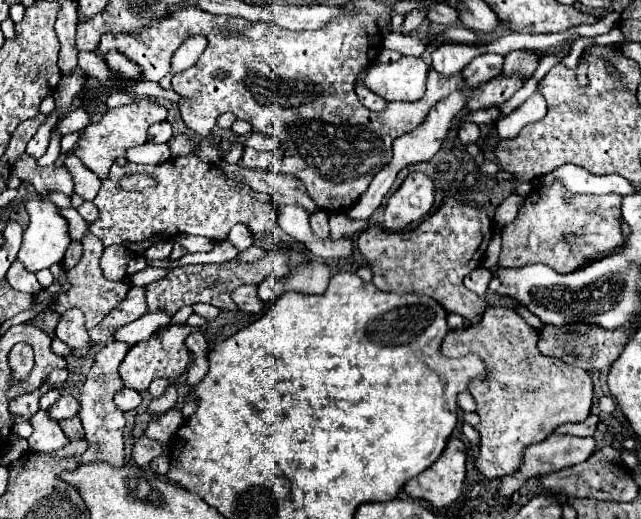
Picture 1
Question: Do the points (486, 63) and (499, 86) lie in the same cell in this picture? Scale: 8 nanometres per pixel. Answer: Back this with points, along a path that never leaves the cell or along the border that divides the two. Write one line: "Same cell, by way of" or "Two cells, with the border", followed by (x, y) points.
Two cells, with the border (466, 87), (470, 89), (481, 87), (482, 85), (488, 83), (488, 81), (494, 79), (494, 77), (503, 74)

